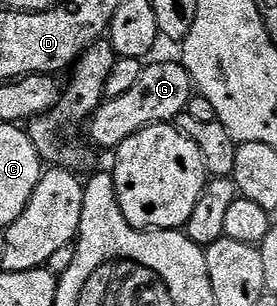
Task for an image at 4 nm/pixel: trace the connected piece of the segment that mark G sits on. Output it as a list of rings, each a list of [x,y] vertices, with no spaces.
[[[177,60],[152,62],[150,61],[142,69],[139,81],[128,92],[123,92],[123,96],[115,96],[102,102],[100,108],[89,119],[87,129],[89,129],[90,139],[88,138],[88,141],[94,147],[116,148],[135,132],[148,126],[172,123],[188,111],[189,102],[195,97],[195,87],[187,68]]]

